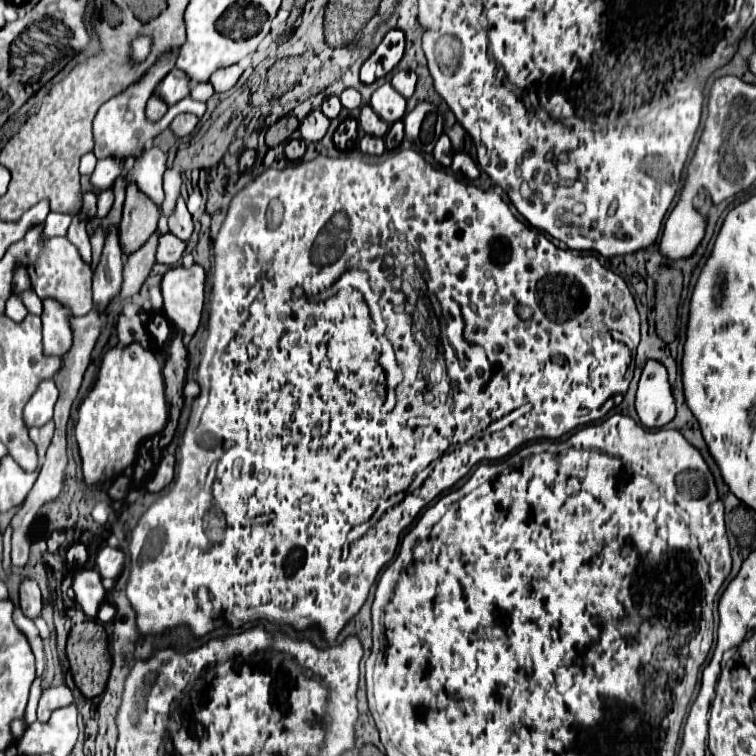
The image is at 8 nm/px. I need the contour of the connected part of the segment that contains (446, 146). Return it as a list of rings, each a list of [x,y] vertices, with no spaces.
[[[441,135],[439,143],[435,145],[433,149],[433,157],[437,163],[441,163],[443,167],[449,167],[451,165],[451,159],[453,159],[453,149],[451,149],[451,141],[447,135]]]

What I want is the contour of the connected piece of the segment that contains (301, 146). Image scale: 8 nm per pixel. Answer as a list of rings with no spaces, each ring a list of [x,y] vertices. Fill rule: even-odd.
[[[291,139],[285,145],[285,157],[287,161],[299,161],[305,153],[305,143],[301,139]]]

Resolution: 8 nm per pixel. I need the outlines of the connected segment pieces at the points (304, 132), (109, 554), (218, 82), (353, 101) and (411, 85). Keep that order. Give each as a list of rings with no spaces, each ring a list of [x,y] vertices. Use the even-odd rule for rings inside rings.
[[[315,109],[311,111],[303,121],[301,121],[301,127],[299,127],[299,133],[303,137],[303,141],[307,143],[317,143],[325,137],[329,129],[329,119],[321,113],[321,109]]]
[[[105,547],[95,563],[103,579],[117,579],[125,567],[125,553],[119,547]]]
[[[231,65],[231,67],[227,67],[227,69],[215,71],[209,81],[211,81],[211,85],[215,87],[217,93],[223,93],[223,91],[229,91],[231,87],[235,87],[235,83],[237,83],[239,77],[241,77],[241,73],[243,73],[243,69],[241,69],[239,65]]]
[[[345,89],[339,99],[341,99],[343,107],[345,107],[347,111],[351,111],[353,117],[359,117],[359,107],[363,107],[363,101],[361,101],[359,91],[355,91],[355,89]]]
[[[397,71],[391,79],[391,85],[405,97],[413,97],[415,93],[415,85],[417,85],[417,75],[413,71]]]

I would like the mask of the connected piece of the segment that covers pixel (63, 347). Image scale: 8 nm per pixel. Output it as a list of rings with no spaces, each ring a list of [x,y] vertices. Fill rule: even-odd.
[[[43,299],[43,349],[45,355],[65,355],[71,347],[71,311],[55,299]]]

